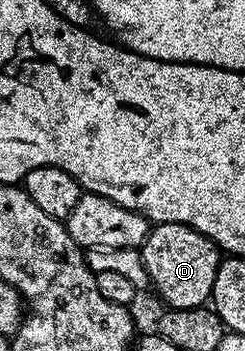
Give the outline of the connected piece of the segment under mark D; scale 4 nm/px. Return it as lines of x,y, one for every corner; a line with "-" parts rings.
163,221
151,228
149,235
146,236
145,243
140,246
140,252
144,267
150,276
153,292
156,291
162,296
163,306
171,309
200,308
205,306
213,298
216,271
224,257
211,237
206,237
190,225

